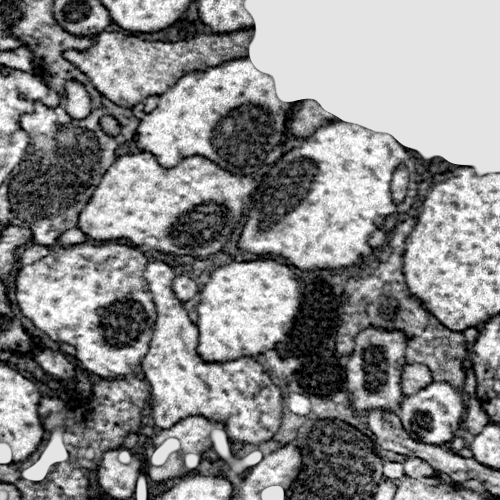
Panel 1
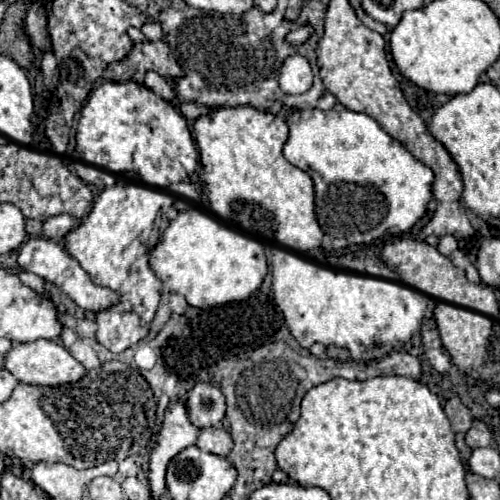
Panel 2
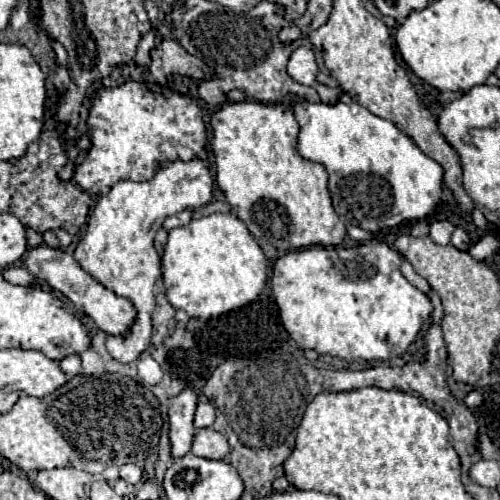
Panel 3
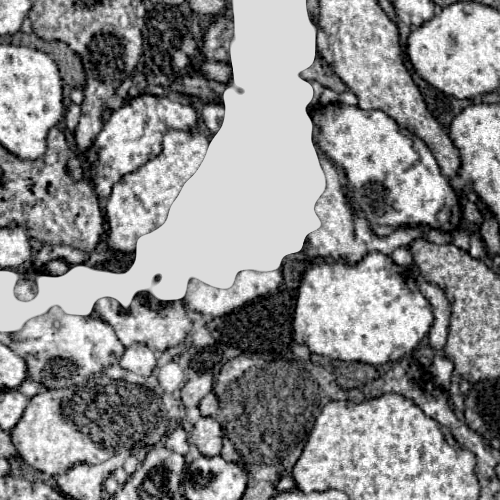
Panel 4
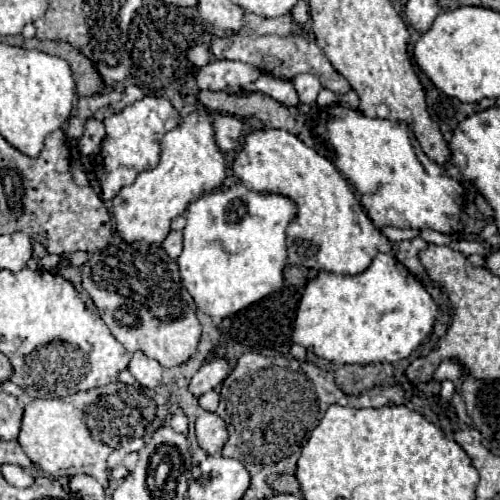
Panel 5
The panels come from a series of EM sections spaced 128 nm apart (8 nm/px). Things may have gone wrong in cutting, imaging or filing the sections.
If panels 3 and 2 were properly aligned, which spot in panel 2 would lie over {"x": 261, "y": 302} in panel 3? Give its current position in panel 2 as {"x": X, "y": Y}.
{"x": 266, "y": 290}

